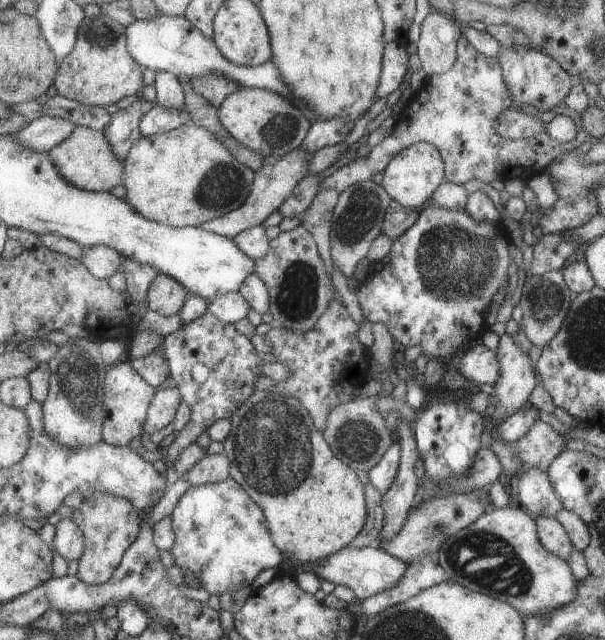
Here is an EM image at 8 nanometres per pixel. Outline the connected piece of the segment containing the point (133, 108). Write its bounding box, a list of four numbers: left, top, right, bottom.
[104,96,157,161]

